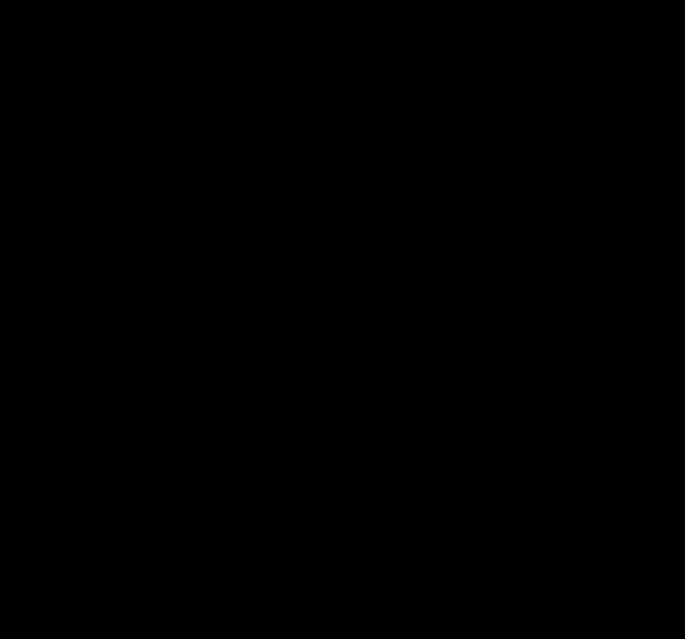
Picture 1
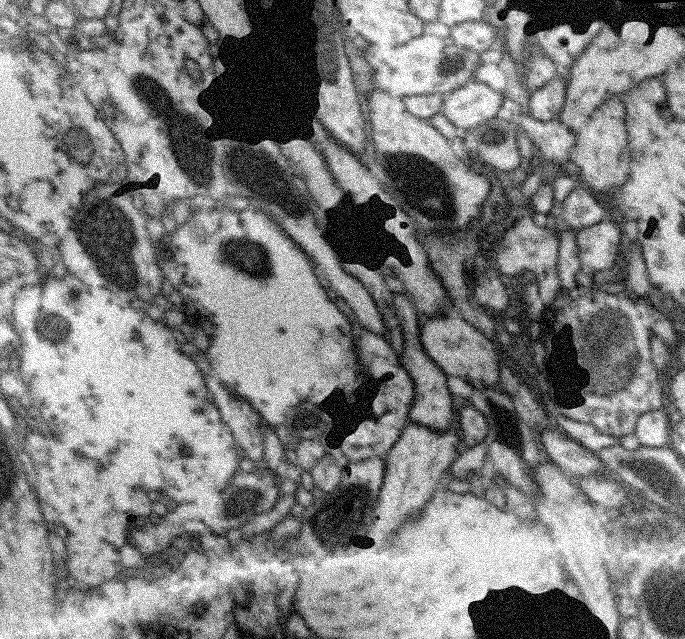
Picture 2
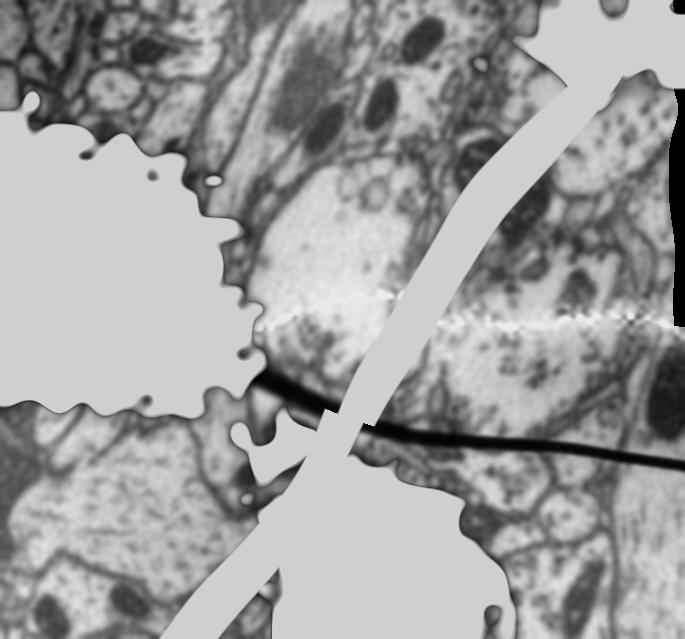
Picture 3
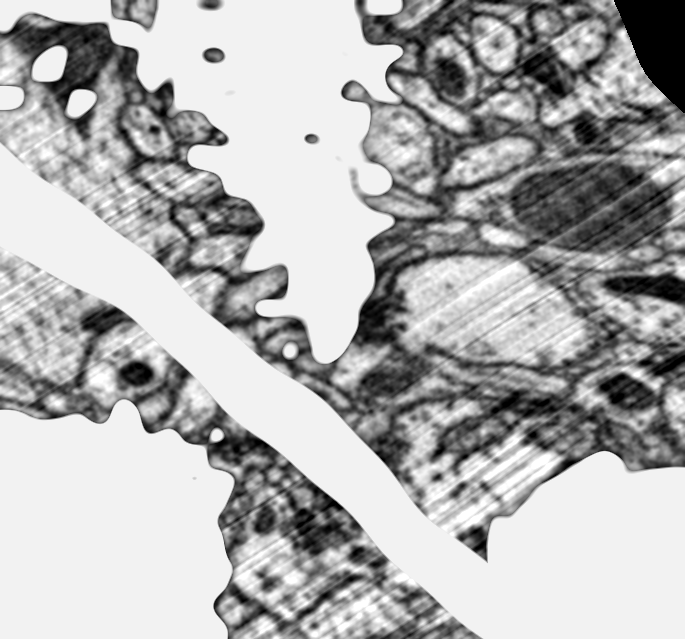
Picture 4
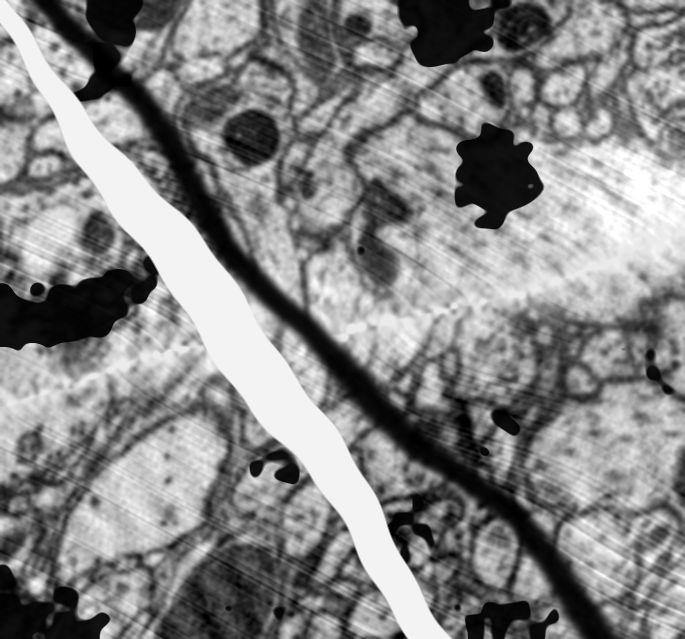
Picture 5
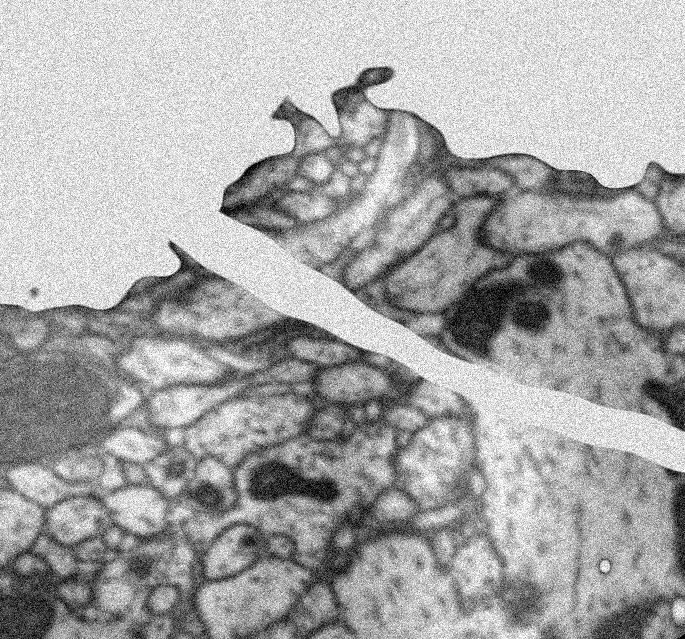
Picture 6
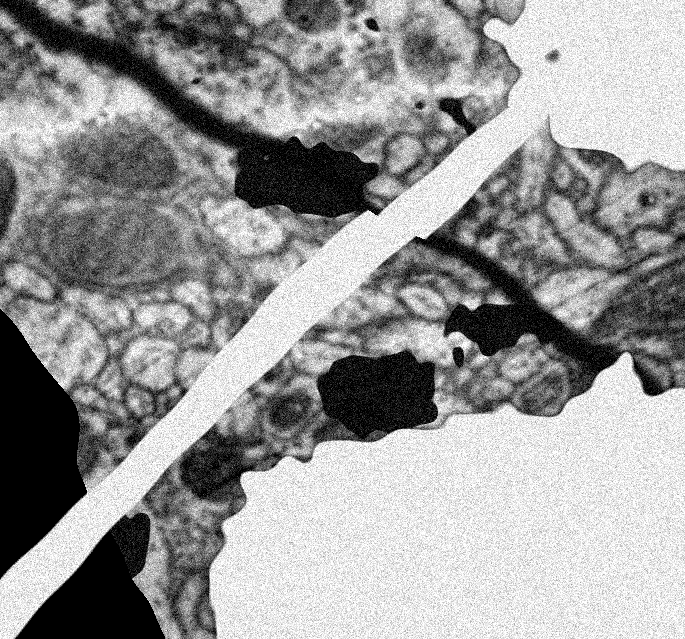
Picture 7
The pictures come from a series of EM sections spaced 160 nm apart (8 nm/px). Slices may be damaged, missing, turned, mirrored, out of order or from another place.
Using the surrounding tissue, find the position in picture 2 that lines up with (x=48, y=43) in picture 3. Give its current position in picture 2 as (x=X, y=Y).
(x=519, y=58)

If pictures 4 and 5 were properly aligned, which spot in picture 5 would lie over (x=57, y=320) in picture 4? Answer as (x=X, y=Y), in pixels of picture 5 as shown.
(x=393, y=175)

